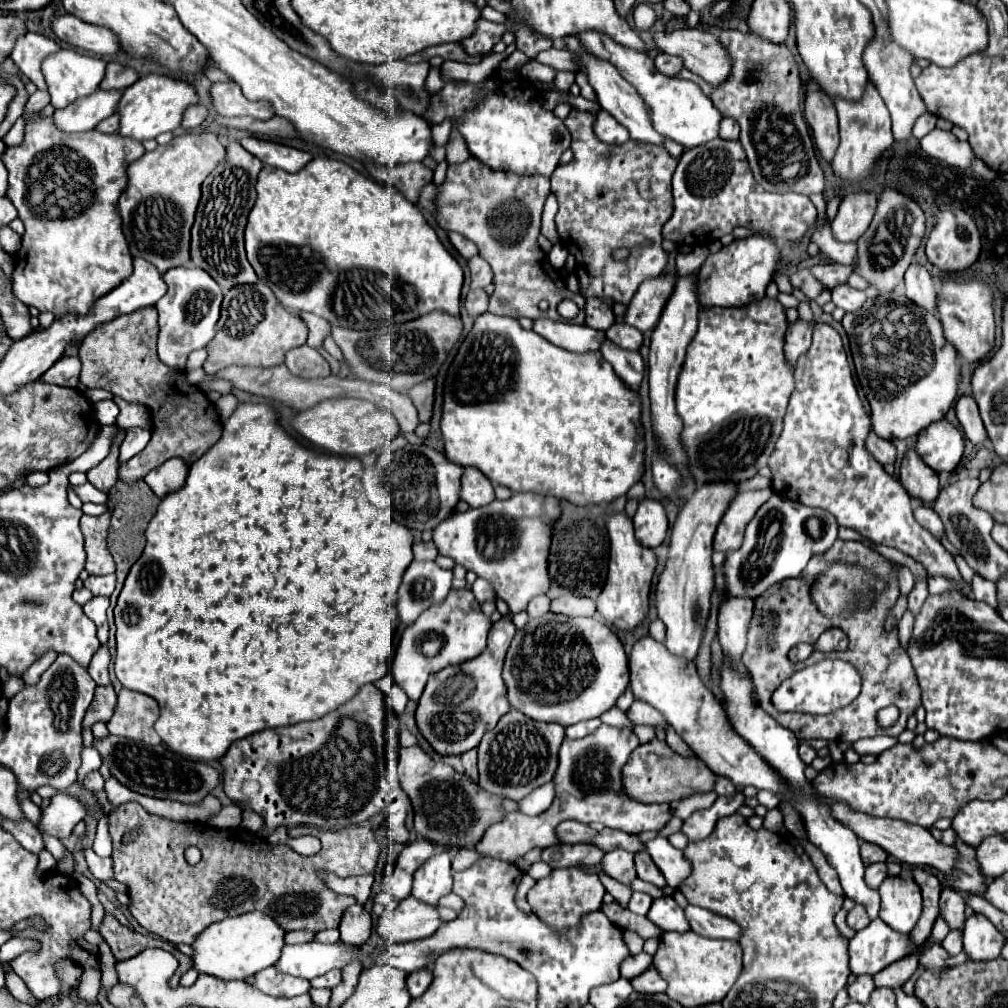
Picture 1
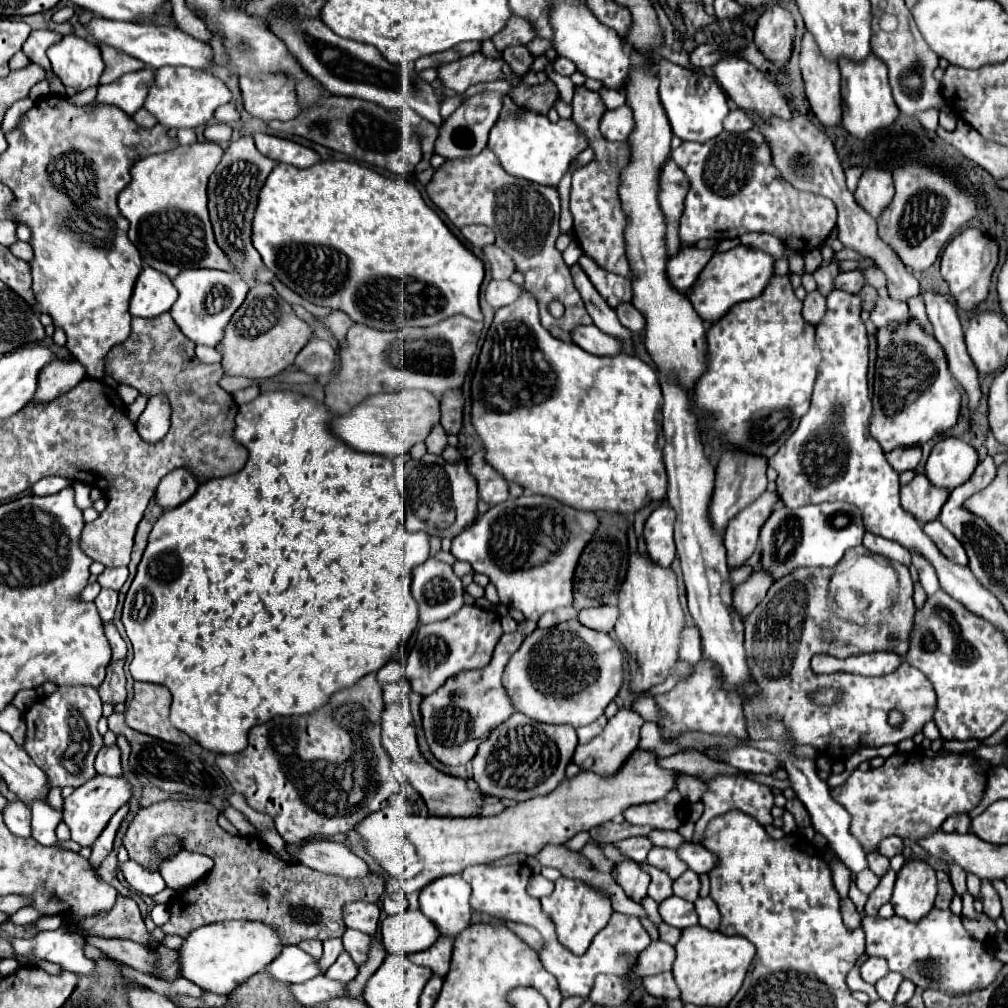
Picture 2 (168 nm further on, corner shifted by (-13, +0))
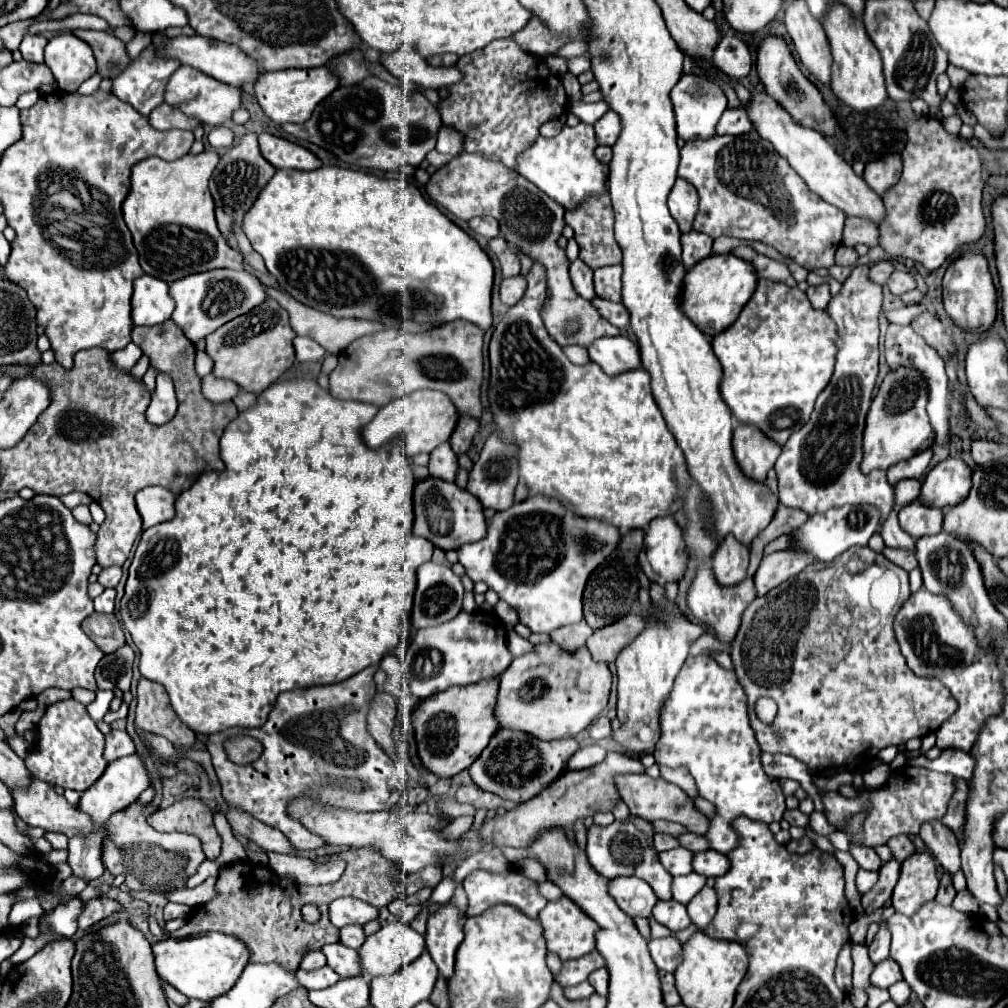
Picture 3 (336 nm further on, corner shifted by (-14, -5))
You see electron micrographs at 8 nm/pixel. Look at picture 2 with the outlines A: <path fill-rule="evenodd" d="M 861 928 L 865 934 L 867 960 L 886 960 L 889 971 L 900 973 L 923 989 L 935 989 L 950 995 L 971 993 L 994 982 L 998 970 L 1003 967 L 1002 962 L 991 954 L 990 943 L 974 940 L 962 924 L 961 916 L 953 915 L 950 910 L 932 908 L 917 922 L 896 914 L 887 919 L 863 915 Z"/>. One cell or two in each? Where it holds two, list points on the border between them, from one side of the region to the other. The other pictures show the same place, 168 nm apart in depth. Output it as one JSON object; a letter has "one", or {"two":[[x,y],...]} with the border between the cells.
{"A":"one"}

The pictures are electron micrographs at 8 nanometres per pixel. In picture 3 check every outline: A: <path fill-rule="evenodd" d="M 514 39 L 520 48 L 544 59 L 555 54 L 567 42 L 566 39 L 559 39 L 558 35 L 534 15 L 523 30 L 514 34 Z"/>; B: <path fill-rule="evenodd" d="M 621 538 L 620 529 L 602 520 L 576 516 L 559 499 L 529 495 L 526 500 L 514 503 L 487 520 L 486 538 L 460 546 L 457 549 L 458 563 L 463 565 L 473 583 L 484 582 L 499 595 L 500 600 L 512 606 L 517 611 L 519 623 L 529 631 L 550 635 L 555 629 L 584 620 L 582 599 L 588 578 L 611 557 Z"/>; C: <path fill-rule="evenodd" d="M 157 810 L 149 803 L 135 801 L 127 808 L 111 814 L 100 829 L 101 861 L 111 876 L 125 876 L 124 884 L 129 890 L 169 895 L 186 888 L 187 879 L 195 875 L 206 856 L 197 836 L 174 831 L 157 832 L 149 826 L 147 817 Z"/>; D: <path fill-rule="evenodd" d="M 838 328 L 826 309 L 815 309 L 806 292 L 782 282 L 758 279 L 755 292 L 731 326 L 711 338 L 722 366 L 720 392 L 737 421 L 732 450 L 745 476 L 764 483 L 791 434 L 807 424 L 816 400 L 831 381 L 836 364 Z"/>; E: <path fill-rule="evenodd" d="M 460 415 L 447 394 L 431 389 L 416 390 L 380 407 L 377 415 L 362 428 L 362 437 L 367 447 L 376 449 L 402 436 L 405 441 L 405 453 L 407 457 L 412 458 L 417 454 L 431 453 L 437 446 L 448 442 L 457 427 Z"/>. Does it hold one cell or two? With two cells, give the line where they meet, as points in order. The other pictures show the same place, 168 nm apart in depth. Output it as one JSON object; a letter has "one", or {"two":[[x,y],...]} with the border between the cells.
{"A":"one","B":"one","C":"one","D":{"two":[[737,423],[742,422],[756,425],[768,437],[781,445]]},"E":"one"}

